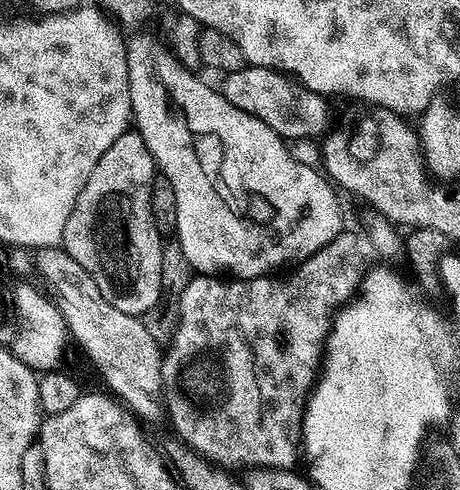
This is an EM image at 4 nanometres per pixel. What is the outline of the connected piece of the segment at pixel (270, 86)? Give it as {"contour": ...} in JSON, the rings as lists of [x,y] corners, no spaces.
{"contour":[[[248,65],[242,70],[229,72],[223,79],[222,94],[234,108],[269,125],[270,129],[286,141],[314,135],[318,137],[327,130],[325,98],[279,72]]]}

